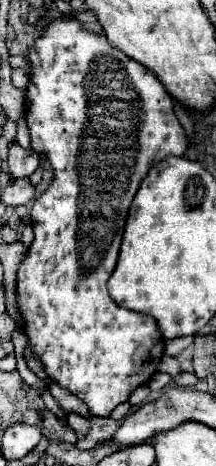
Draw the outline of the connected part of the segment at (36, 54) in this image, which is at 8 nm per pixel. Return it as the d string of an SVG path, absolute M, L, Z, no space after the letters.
M61 19L61 21L53 21L45 33L35 41L35 45L29 49L27 53L29 61L31 61L31 79L29 79L29 87L27 87L27 123L29 123L29 131L31 131L31 147L37 153L45 153L47 161L53 165L55 169L55 177L53 183L47 187L47 191L35 201L33 209L31 209L31 227L35 231L35 241L31 243L23 263L19 265L17 271L17 305L19 305L19 313L21 313L21 331L27 335L29 347L33 351L33 357L37 361L41 361L45 373L49 379L53 379L55 383L59 383L63 389L67 389L69 393L73 393L75 397L79 397L87 407L91 415L99 415L99 417L109 417L111 411L129 399L131 391L149 381L153 373L157 373L157 365L161 355L163 355L163 339L161 333L157 329L157 323L153 317L149 315L141 315L135 311L127 311L123 307L119 307L107 293L107 277L113 273L115 265L117 265L117 255L119 255L119 245L121 245L121 237L123 237L123 227L125 227L125 219L127 219L127 209L143 181L143 177L147 175L149 167L169 155L175 157L183 157L185 151L189 149L189 139L185 129L181 127L181 123L177 121L175 113L173 113L173 99L167 93L167 89L161 85L161 81L141 63L133 61L131 57L127 57L123 51L115 49L99 23L77 23L75 19Z

